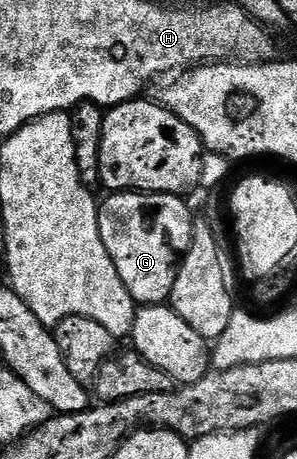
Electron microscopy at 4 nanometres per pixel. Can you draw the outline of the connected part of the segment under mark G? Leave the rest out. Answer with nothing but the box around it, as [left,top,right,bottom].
[98,191,195,305]

